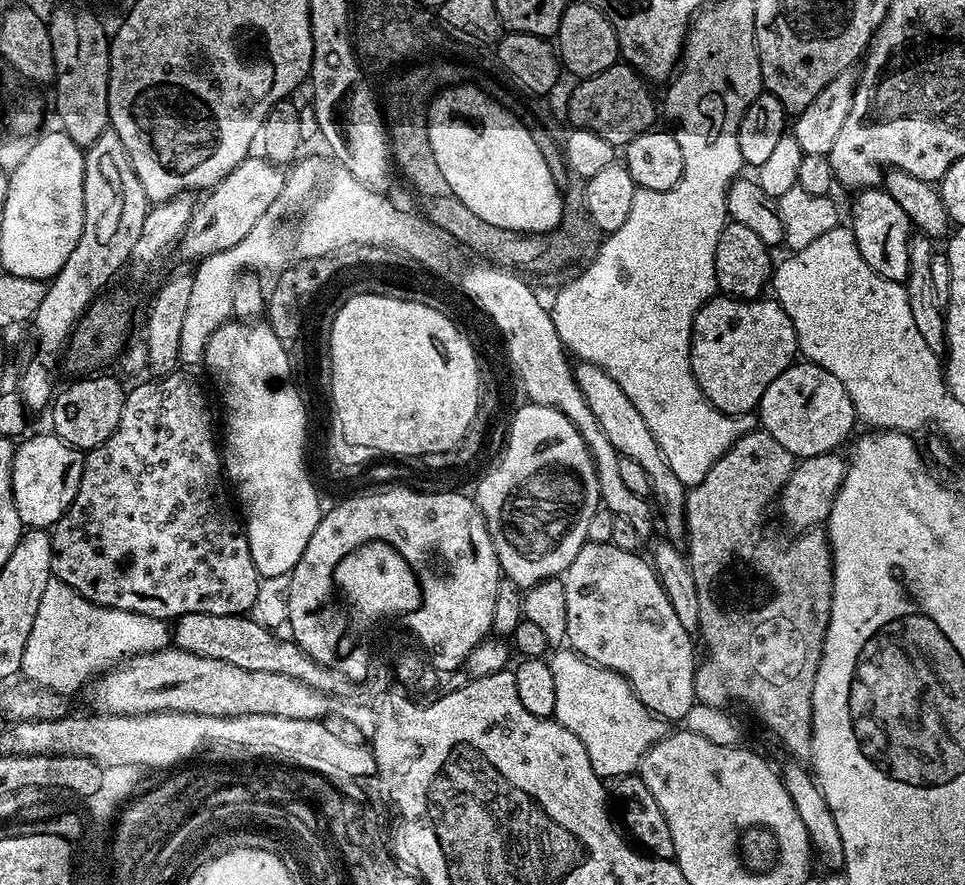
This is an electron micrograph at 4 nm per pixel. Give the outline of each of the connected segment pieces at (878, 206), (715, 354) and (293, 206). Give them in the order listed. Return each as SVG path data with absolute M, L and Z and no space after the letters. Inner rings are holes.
M880 186L865 188L857 196L860 197L852 204L850 227L862 258L866 258L866 266L887 280L903 282L910 266L908 243L914 235L906 210L902 210L902 206L898 206L898 202L894 202L894 198L890 198L890 194Z
M717 294L700 307L692 323L692 373L705 398L727 416L755 413L762 394L766 394L766 386L770 386L770 382L774 382L774 378L778 378L798 356L794 322L790 322L786 310L782 310L775 298L764 299L737 300L734 296Z
M301 157L285 175L284 190L280 198L276 200L274 206L258 220L257 225L238 246L232 246L225 252L210 254L205 260L199 261L195 265L193 274L193 286L191 287L190 302L186 306L186 318L182 322L182 342L180 343L180 358L186 365L199 365L204 359L206 342L218 326L222 326L232 316L232 302L235 280L240 272L244 270L255 270L265 272L272 270L279 272L298 259L310 259L315 256L330 256L340 254L343 248L348 248L351 244L360 246L372 245L374 247L393 248L405 256L416 252L420 256L420 236L396 216L395 203L388 201L387 195L370 190L354 174L350 174L343 164L336 160L322 160L320 158ZM298 211L298 221L290 222L284 220L287 214Z

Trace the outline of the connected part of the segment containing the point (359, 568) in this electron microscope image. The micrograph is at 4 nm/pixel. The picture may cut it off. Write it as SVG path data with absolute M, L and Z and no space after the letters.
M372 541L356 548L342 558L336 567L334 584L343 593L350 604L358 610L359 614L366 617L394 618L399 611L416 610L423 603L421 592L416 592L418 586L412 579L417 573L408 574L404 566L405 557L396 548L380 541Z

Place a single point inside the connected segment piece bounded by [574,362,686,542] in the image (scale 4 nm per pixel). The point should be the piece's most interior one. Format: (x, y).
(619, 418)

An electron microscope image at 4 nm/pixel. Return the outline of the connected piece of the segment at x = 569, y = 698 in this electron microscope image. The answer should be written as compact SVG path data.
M568 646L553 651L551 656L557 698L554 719L586 746L590 766L601 778L619 778L635 773L641 758L666 734L665 721L648 711L624 676L598 667Z

